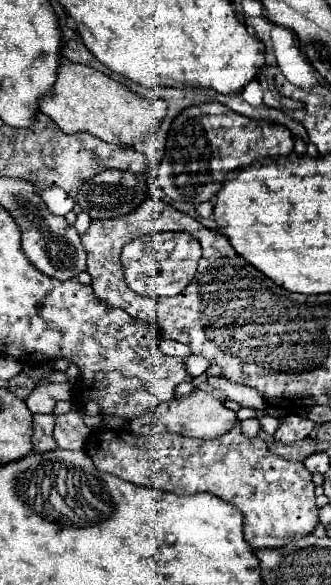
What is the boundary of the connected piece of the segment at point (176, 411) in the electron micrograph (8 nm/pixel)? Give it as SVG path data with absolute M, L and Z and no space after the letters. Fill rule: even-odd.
M196 390L192 396L188 398L176 398L172 402L160 404L158 408L154 408L154 412L148 412L146 416L138 416L134 422L128 424L132 434L138 436L150 436L150 434L162 434L162 432L172 432L172 434L180 434L180 436L188 436L188 438L204 438L204 440L212 440L218 438L226 432L230 432L230 428L234 428L238 424L236 412L228 410L220 400L216 400L212 394Z

